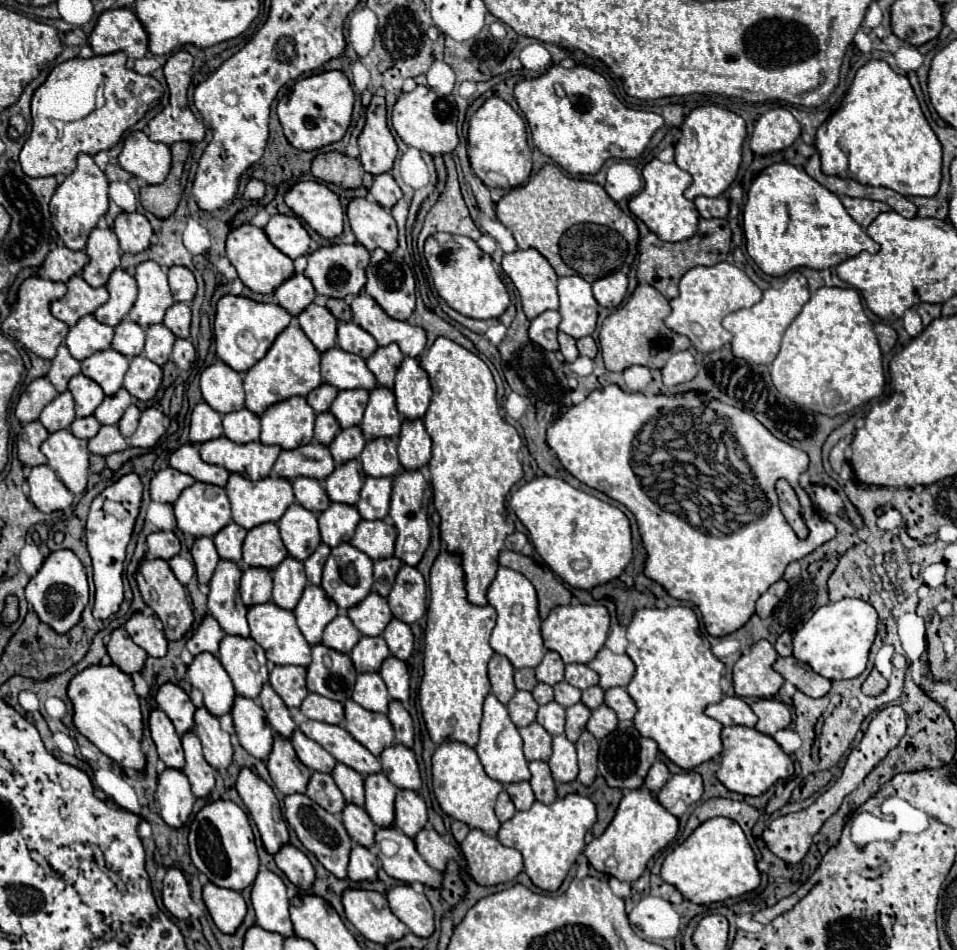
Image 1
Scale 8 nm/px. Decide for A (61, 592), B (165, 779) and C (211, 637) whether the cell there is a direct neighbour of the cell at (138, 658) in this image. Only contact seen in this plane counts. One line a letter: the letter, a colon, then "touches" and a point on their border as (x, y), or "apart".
A: apart
B: apart
C: apart

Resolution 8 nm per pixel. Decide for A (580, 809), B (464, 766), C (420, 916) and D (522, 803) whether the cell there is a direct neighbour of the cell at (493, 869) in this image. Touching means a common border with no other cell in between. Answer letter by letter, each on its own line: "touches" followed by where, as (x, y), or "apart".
A: touches (513, 848)
B: touches (484, 831)
C: apart
D: apart

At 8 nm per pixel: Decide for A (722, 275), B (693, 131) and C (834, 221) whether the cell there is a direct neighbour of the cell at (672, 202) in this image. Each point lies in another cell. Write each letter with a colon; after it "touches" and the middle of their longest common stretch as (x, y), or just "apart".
A: apart
B: touches (691, 181)
C: apart

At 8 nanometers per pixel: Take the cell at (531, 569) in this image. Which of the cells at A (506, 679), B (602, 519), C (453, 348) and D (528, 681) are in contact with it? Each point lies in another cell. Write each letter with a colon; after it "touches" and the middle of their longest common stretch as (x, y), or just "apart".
A: apart
B: touches (554, 572)
C: touches (498, 556)
D: apart

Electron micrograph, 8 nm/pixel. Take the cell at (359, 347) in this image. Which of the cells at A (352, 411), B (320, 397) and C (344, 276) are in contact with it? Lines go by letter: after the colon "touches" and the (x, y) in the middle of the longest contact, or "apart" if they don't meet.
A: apart
B: apart
C: apart

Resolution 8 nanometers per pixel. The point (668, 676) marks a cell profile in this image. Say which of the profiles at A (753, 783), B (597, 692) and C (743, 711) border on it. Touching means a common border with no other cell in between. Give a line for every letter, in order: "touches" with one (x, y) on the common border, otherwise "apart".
A: touches (721, 742)
B: apart
C: touches (711, 716)

